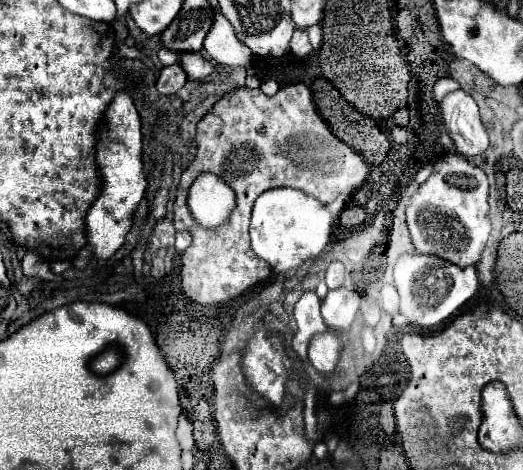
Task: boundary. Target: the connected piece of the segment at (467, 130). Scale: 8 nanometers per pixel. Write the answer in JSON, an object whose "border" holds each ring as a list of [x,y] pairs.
{"border":[[[454,90],[440,104],[442,120],[448,136],[454,142],[454,152],[464,158],[474,158],[488,148],[488,134],[480,120],[478,106],[464,90]]]}

